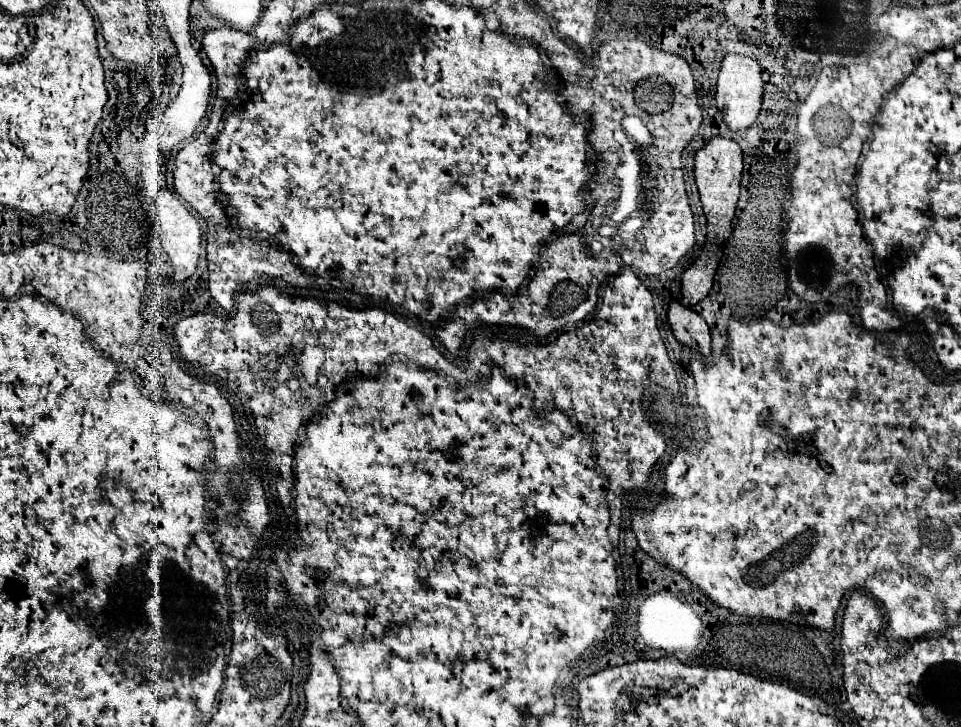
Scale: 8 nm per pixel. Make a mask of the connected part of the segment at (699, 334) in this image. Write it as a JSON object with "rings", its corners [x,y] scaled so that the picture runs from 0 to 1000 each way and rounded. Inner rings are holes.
{"rings":[[[701,414],[695,428],[695,444],[697,444],[697,453],[699,453],[701,464],[706,466],[706,472],[730,486],[733,491],[737,491],[741,486],[739,453],[724,428]]]}

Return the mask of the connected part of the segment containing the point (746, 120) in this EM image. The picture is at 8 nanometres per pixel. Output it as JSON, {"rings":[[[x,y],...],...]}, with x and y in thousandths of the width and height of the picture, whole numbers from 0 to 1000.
{"rings":[[[755,76],[755,81],[751,84],[747,120],[745,120],[745,147],[751,155],[751,164],[760,180],[778,177],[787,166],[789,153],[793,147],[793,125],[795,125],[795,114],[789,87],[780,78]]]}

